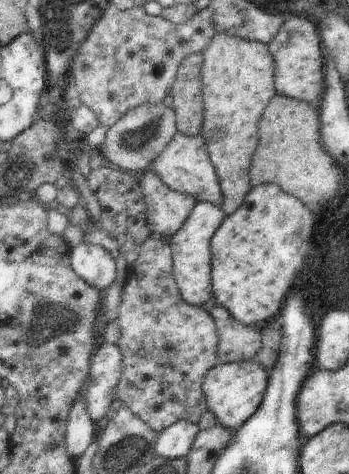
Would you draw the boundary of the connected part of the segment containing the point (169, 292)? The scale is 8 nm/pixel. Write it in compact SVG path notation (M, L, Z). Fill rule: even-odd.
M149 238L142 246L136 263L129 268L127 283L121 293L122 303L116 319L122 337L118 346L123 358L123 373L115 399L122 401L139 419L154 432L161 433L179 420L199 424L207 408L206 395L202 392L203 378L217 366L219 336L210 313L201 306L184 302L173 275L173 260L168 240Z

